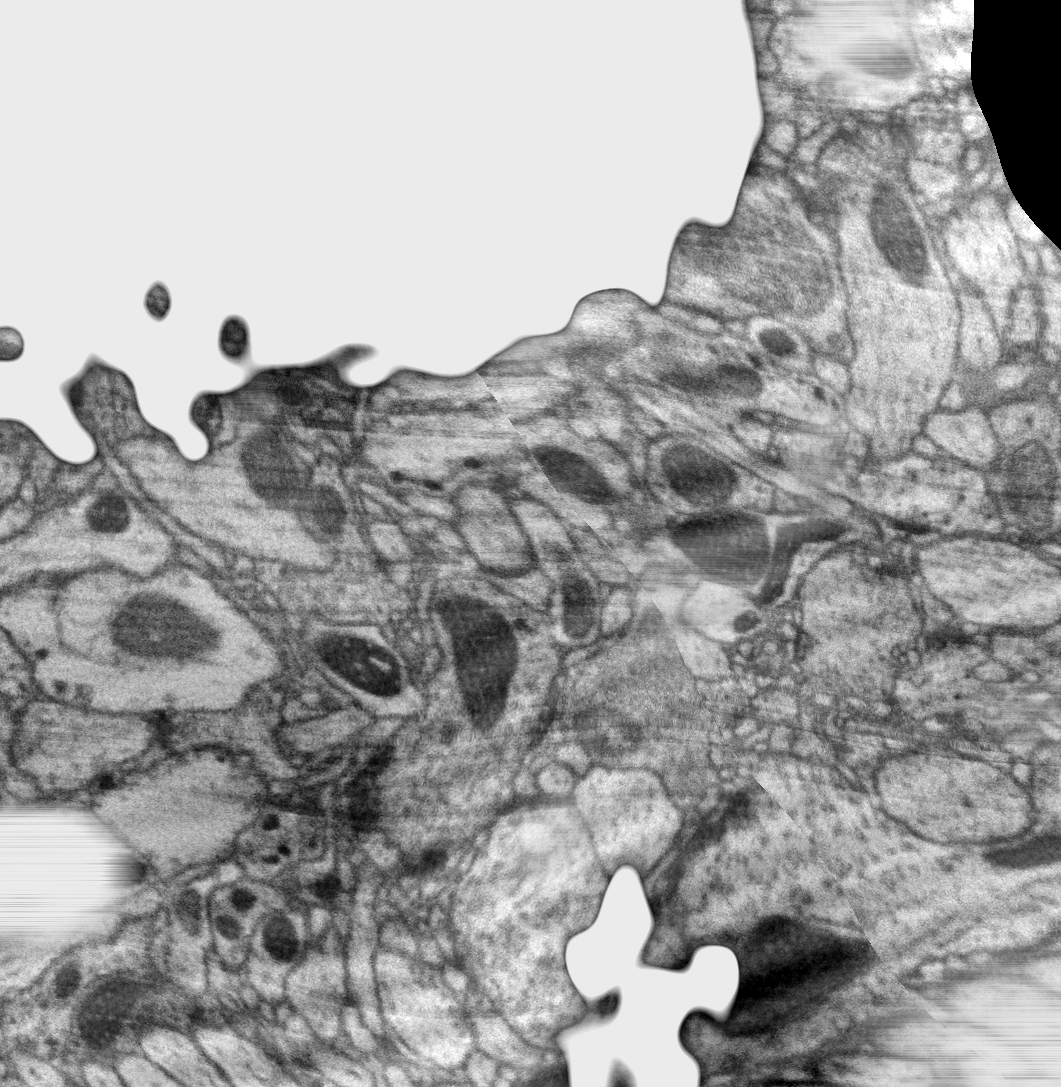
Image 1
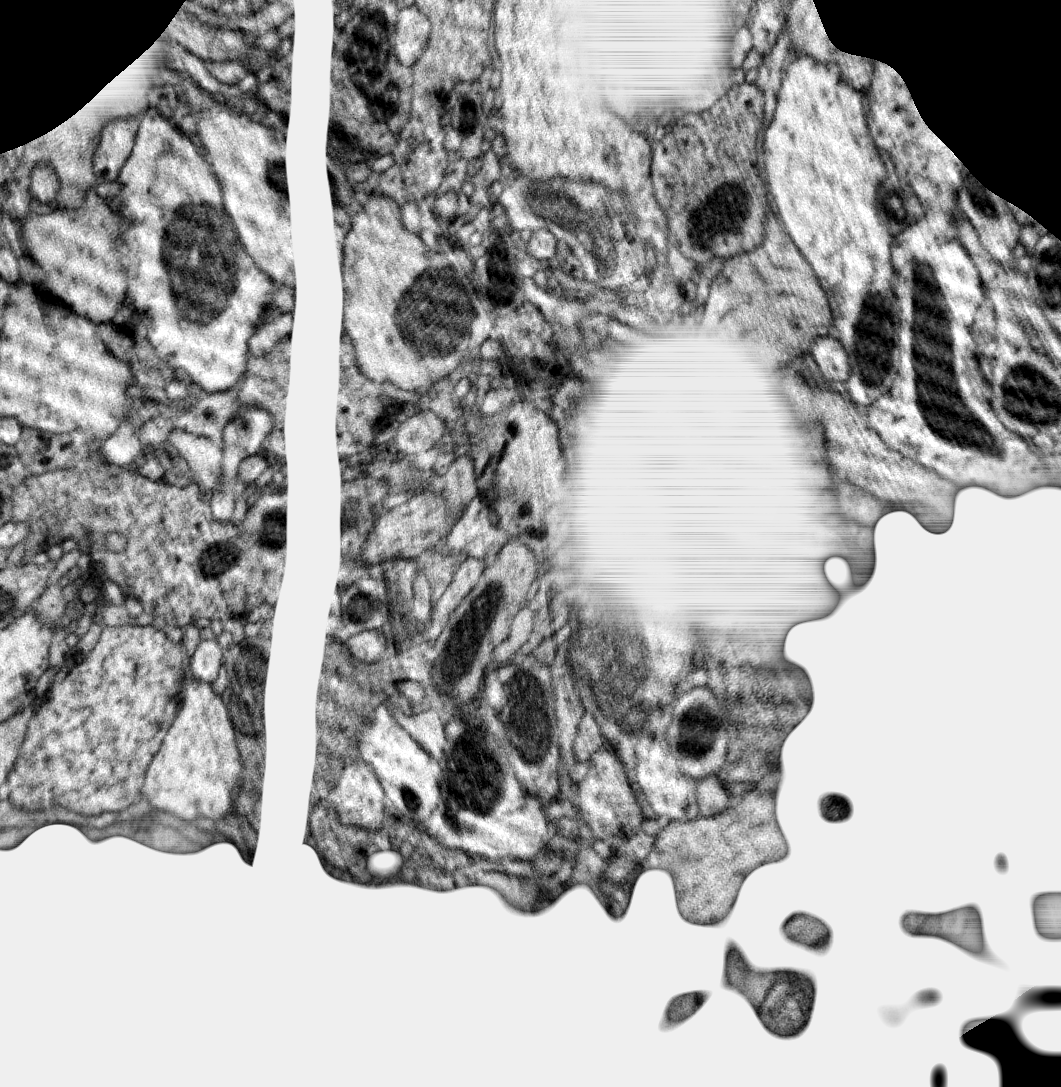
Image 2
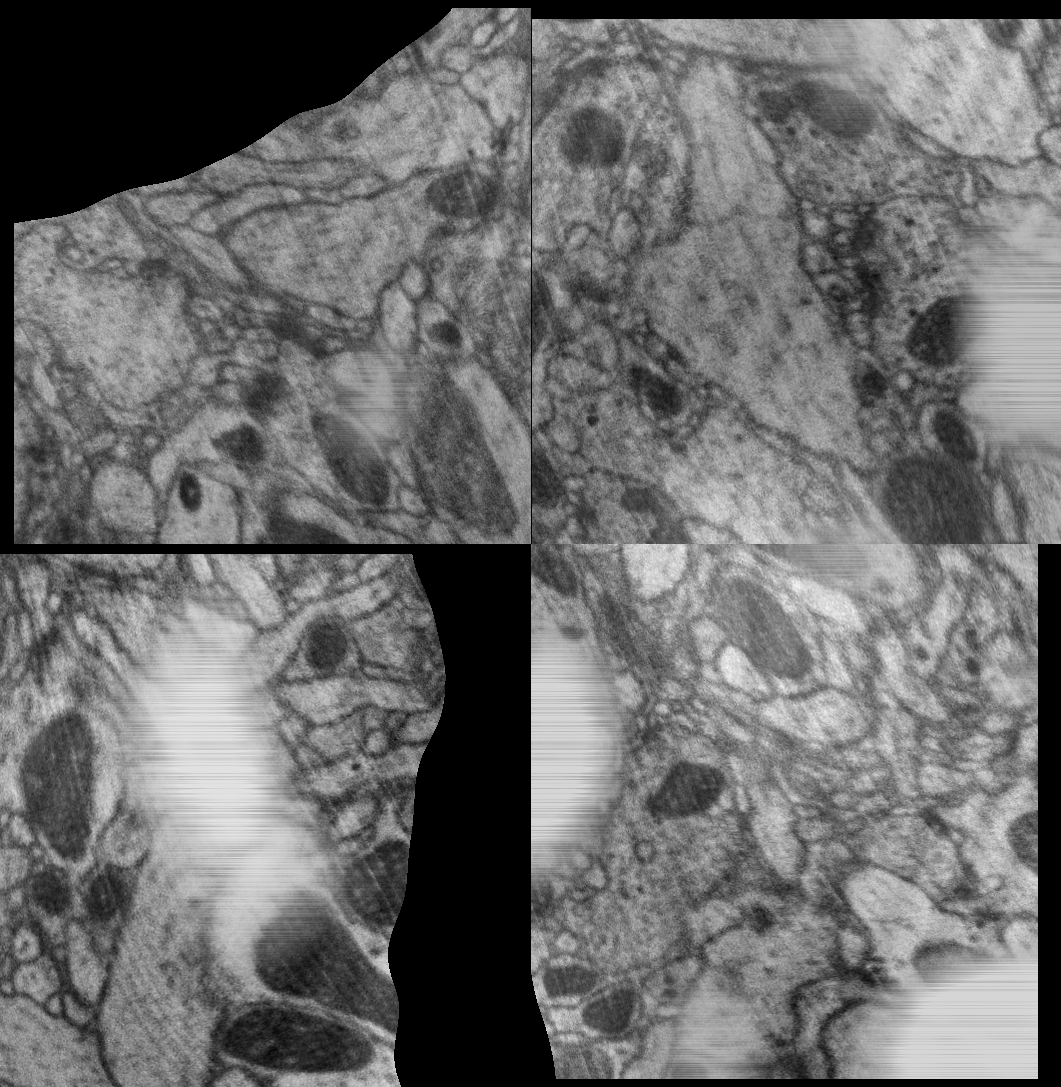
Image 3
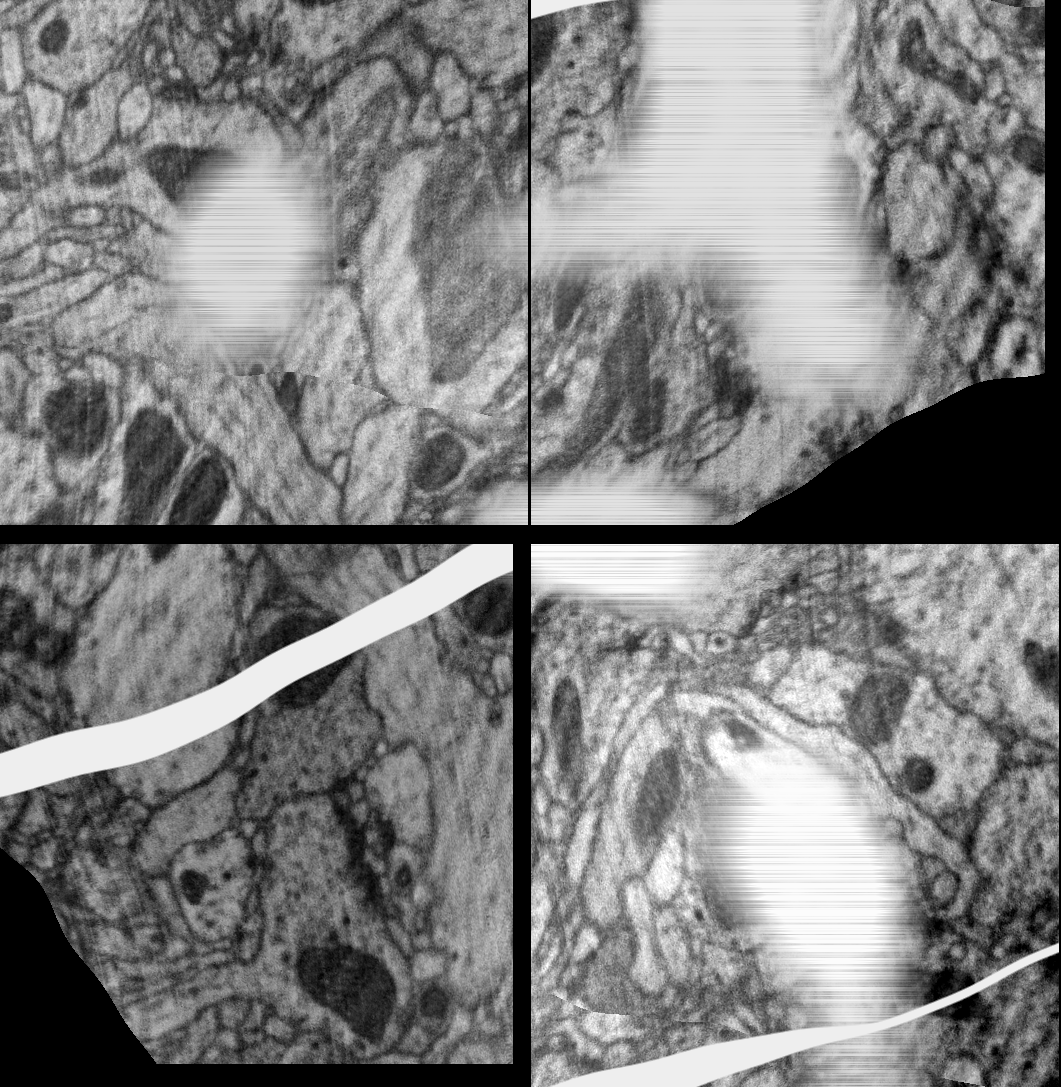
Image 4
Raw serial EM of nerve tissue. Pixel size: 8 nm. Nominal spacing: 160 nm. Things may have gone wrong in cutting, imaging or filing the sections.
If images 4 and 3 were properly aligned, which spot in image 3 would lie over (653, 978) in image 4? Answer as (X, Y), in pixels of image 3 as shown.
(912, 674)

